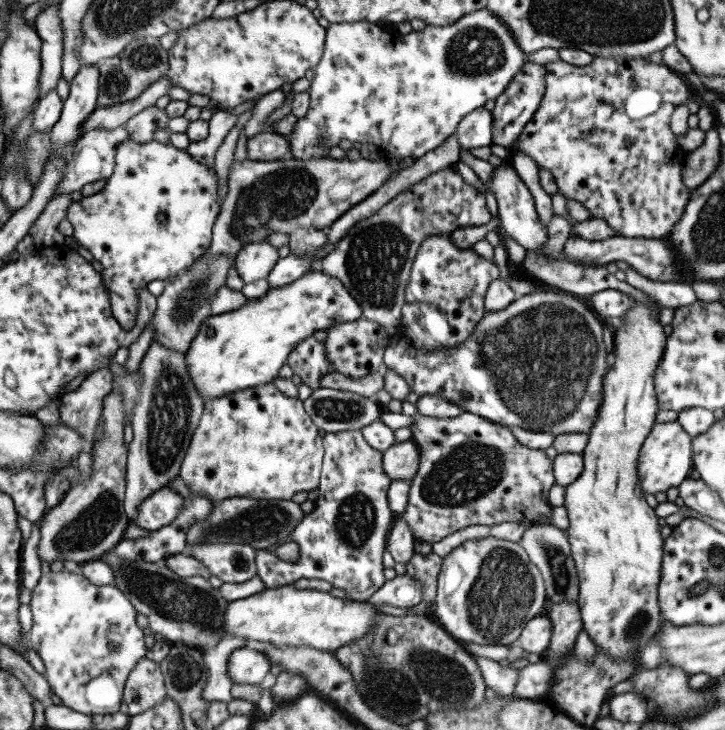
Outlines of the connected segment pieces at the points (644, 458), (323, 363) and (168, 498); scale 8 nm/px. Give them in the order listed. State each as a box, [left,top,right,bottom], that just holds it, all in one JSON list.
[[635,421,692,496],[286,337,332,390],[134,487,183,531]]

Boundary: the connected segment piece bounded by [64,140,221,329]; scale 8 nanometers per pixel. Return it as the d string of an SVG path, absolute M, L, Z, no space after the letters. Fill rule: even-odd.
M125 140L119 143L114 156L111 176L99 192L72 201L66 208L65 220L71 224L72 236L79 246L87 249L92 258L102 266L99 276L103 279L109 305L115 321L129 329L135 323L137 291L150 280L166 282L188 268L210 245L212 226L220 212L221 199L217 195L217 177L213 166L192 158L189 151L173 148L155 141L137 143ZM157 213L164 213L165 224L158 224Z

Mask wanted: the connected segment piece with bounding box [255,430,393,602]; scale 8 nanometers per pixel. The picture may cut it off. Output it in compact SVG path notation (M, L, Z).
M345 430L322 434L323 457L320 478L317 486L317 501L313 509L303 516L301 522L291 530L290 540L299 547L295 562L279 560L267 552L258 550L255 554L256 574L266 588L293 583L299 578L319 578L333 588L345 591L345 598L351 601L366 601L383 583L381 555L385 551L387 533L391 526L393 513L387 506L386 491L390 479L383 471L382 453L365 443L360 430Z

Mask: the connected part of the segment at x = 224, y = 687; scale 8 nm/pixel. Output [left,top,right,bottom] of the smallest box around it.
[200,637,247,703]

